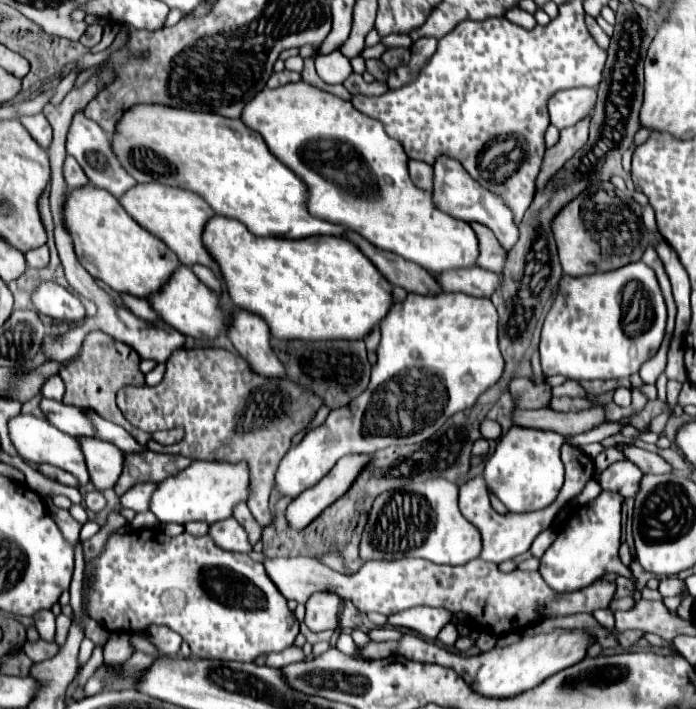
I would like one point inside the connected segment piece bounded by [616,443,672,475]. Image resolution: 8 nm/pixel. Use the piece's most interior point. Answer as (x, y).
(649, 462)

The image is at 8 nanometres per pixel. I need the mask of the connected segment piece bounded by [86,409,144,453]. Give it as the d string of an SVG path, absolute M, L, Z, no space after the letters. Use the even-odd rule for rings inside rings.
M86 409L86 413L90 413L90 417L94 417L94 429L98 429L98 439L110 441L110 443L114 443L118 449L130 451L130 453L144 449L144 447L138 445L138 441L136 441L126 429L122 429L120 425L114 425L112 421L102 419L94 409Z

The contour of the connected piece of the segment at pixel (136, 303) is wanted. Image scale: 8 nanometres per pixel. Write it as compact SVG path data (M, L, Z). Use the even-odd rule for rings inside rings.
M120 293L120 297L122 297L124 307L128 307L134 315L138 315L146 321L158 321L158 315L152 311L148 301L142 301L140 297L130 297L130 295L124 295L124 293Z

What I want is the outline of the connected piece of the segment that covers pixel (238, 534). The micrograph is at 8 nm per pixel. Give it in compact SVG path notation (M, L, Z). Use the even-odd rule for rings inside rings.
M228 517L224 521L216 521L210 525L208 535L214 539L214 543L226 551L250 551L250 541L246 537L246 531L240 527L240 523L234 517Z

